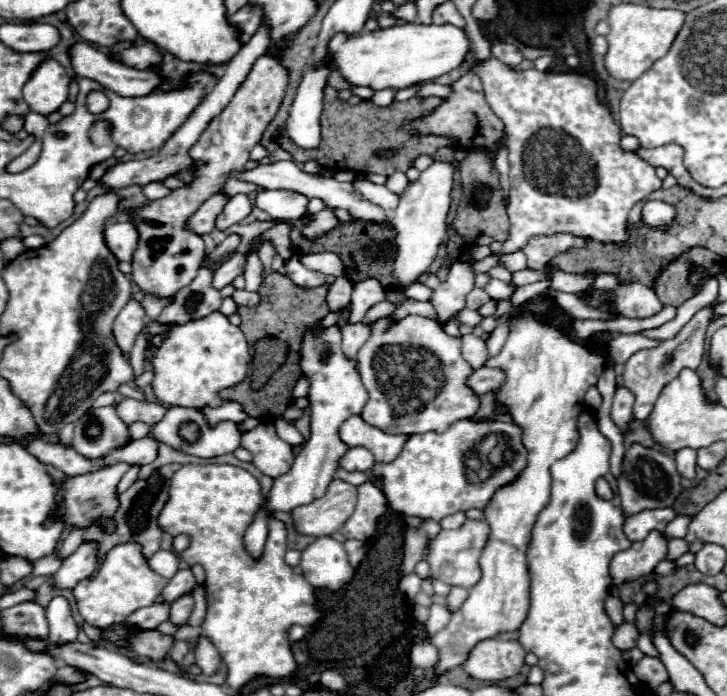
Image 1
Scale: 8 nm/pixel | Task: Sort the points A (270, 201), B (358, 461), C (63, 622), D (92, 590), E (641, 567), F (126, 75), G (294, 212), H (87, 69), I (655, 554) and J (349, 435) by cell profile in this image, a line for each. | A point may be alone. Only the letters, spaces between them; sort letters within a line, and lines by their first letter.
A G
B
C
D
E I
F H
J

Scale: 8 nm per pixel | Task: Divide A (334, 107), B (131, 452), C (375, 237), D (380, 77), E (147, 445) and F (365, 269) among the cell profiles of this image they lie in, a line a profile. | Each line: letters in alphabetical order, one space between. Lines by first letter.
A
B E
C F
D

